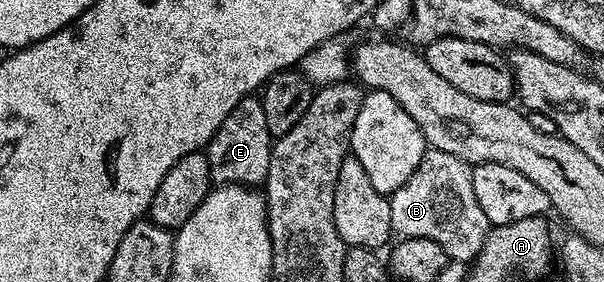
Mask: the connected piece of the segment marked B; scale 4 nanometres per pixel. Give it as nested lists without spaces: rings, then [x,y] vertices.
[[[425,148],[422,163],[418,163],[414,175],[410,175],[410,179],[406,179],[406,183],[402,183],[402,187],[398,187],[398,191],[394,191],[388,197],[393,234],[400,239],[406,237],[434,239],[434,243],[438,243],[438,247],[446,251],[449,259],[470,263],[478,255],[490,228],[486,211],[478,207],[478,198],[474,196],[472,171],[473,166],[467,165],[454,155],[446,155],[446,151]]]

